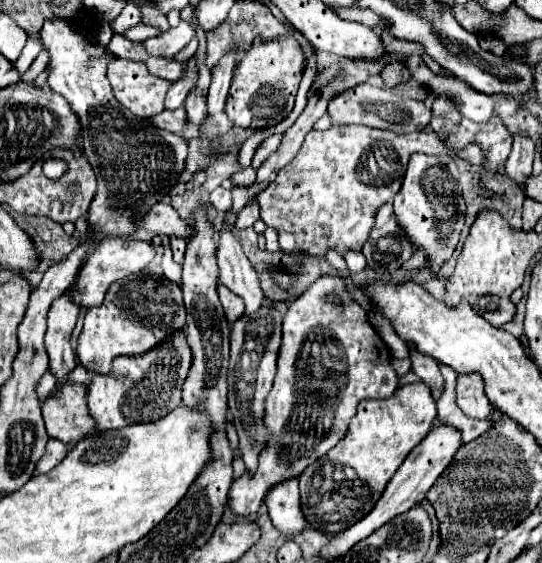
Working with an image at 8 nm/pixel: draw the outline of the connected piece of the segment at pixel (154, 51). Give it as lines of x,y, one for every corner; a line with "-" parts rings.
181,22
177,28
169,28
167,32
161,32
159,36
149,38
145,42
145,48
151,56
173,58
179,50
183,50
189,44
193,36
195,36
195,30
187,22

